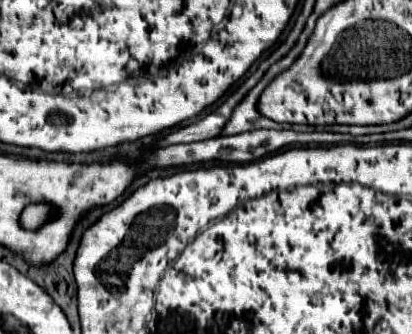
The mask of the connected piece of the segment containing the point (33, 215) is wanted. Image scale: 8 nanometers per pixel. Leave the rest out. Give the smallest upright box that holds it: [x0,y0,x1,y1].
[20,204,48,230]

